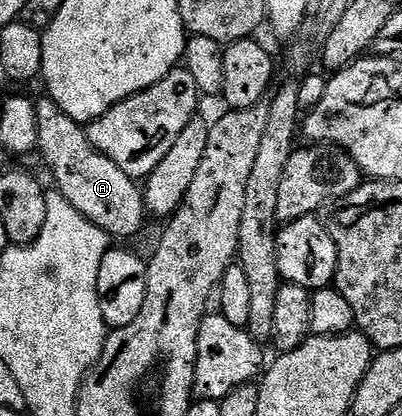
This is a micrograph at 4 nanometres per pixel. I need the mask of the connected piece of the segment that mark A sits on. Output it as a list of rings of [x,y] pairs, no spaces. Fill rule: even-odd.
[[[48,96],[36,105],[38,121],[37,153],[42,153],[50,174],[54,177],[57,193],[64,195],[68,204],[76,208],[92,224],[99,226],[111,239],[134,238],[148,219],[144,190],[135,179],[130,178],[108,156],[104,156],[90,143],[90,137],[79,123],[62,113]]]

